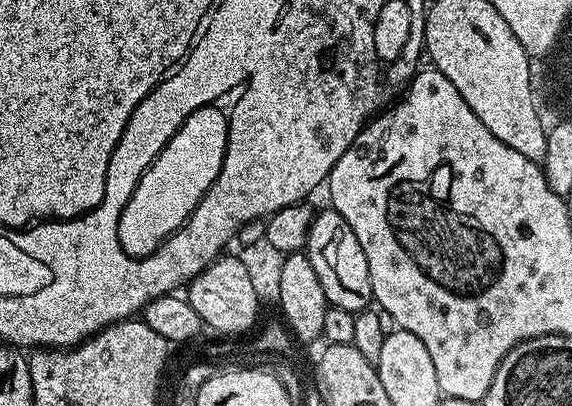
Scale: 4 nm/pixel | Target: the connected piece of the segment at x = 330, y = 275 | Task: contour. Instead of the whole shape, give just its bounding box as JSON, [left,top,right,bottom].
[307,207,374,315]

